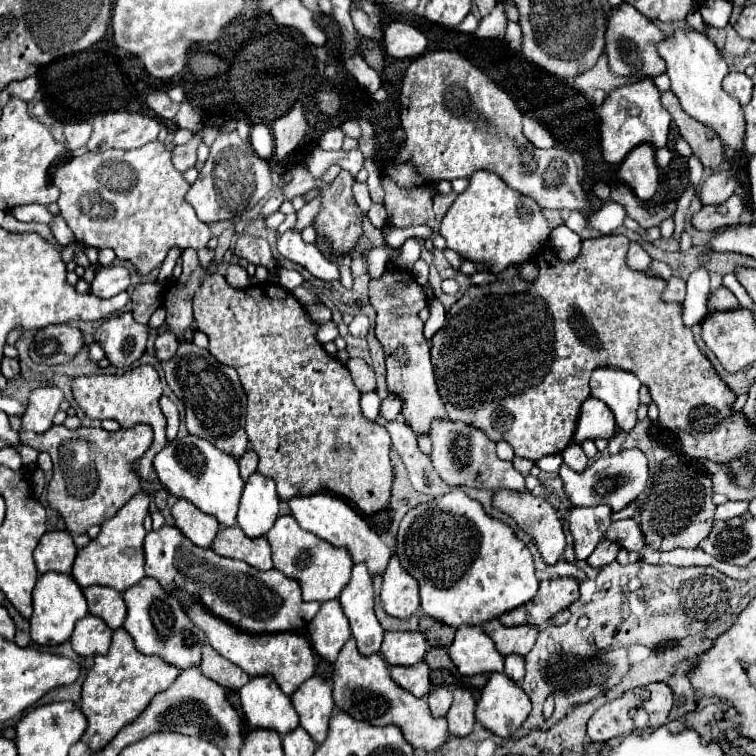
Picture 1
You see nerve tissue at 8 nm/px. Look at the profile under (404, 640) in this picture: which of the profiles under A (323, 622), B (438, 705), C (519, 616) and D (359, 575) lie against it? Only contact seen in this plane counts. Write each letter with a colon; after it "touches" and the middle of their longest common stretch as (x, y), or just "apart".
A: apart
B: apart
C: apart
D: touches (382, 641)

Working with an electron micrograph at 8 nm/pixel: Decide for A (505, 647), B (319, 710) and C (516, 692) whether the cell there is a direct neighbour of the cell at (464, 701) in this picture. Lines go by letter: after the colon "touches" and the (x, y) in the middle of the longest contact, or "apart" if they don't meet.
A: apart
B: apart
C: touches (474, 714)

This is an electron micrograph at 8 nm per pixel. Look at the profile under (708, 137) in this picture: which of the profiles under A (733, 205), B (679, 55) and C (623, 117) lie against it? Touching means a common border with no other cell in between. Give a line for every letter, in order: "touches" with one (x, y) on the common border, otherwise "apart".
A: apart
B: touches (697, 119)
C: touches (665, 107)

